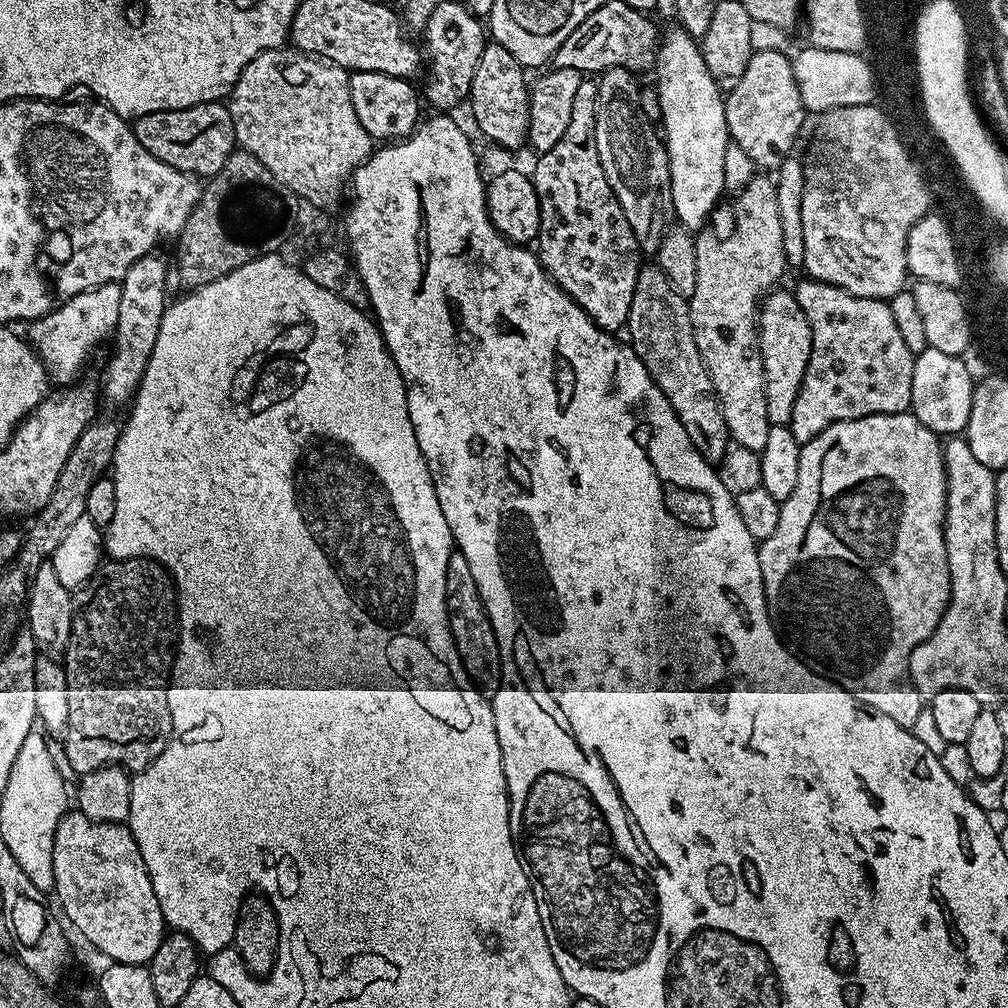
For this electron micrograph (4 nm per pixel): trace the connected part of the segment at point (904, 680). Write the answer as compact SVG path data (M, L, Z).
M911 411L883 412L832 424L801 447L798 458L798 486L794 486L794 494L790 494L790 498L781 503L778 526L774 534L770 534L770 538L761 540L758 544L768 615L789 649L795 652L797 658L810 671L841 684L867 708L886 714L886 718L894 718L898 726L909 730L914 726L914 722L918 722L918 714L922 714L926 707L925 697L921 696L916 689L916 683L912 681L910 654L930 638L930 634L944 617L944 611L948 609L948 599L952 597L952 575L944 537L944 512L947 509L948 475L944 465L944 444L941 437L922 426L922 422L918 422L918 418L912 415Z

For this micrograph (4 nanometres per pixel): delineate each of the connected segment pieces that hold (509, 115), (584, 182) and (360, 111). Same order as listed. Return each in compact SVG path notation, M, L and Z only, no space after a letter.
M495 42L485 43L482 58L478 58L478 70L474 70L474 82L470 82L468 100L472 104L472 120L476 128L492 144L500 148L525 147L528 138L529 81L524 81L526 69L506 50Z
M585 78L574 97L570 122L566 125L562 139L555 146L539 153L536 169L530 172L534 190L537 191L538 206L541 207L541 224L538 237L540 265L548 277L558 285L604 332L619 333L628 323L630 302L634 298L634 282L642 267L642 253L622 214L618 198L606 182L602 162L598 158L598 142L594 134L594 114L598 102L596 80Z
M354 72L349 75L350 98L354 102L354 114L362 122L362 130L376 142L395 142L412 135L421 123L420 104L422 96L412 85L413 81L381 72Z

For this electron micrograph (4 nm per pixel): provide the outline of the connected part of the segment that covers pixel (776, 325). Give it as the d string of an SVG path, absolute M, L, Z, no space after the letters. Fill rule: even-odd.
M773 290L764 297L758 309L760 329L760 353L766 382L766 414L769 425L787 424L794 414L794 402L798 402L798 390L802 390L802 378L810 362L812 331L802 306L798 306L791 291Z

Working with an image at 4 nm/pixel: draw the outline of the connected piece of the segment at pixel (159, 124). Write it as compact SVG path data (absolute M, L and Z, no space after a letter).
M218 100L195 104L182 110L138 116L131 121L131 126L134 138L138 138L138 142L142 142L142 146L154 154L154 158L169 164L174 170L187 172L189 176L216 176L237 147L234 122L230 118L228 105Z

